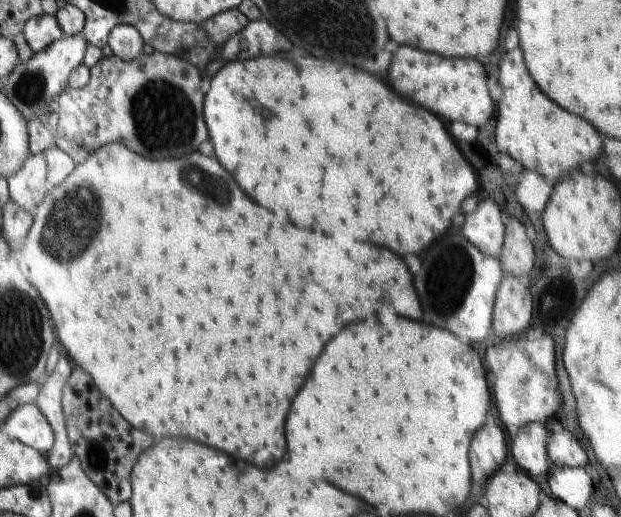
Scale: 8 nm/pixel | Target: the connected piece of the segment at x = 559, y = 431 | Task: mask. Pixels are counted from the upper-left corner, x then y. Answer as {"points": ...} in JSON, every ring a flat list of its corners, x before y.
{"points":[[554,419,546,423,547,430,547,454,558,468,561,467,581,467,588,463,588,456,578,439,560,427]]}

